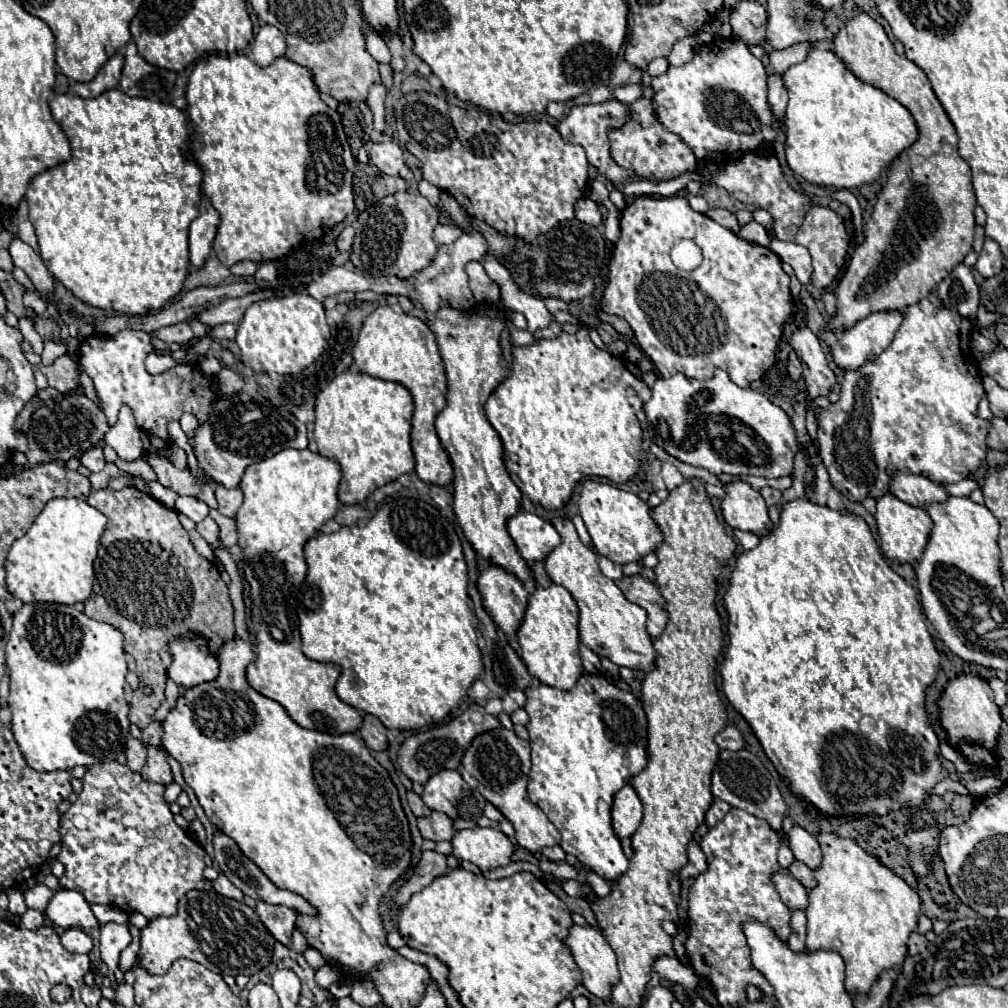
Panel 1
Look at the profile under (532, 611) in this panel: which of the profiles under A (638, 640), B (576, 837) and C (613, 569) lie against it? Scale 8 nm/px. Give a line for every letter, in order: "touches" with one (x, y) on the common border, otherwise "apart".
A: touches (576, 604)
B: touches (561, 688)
C: apart

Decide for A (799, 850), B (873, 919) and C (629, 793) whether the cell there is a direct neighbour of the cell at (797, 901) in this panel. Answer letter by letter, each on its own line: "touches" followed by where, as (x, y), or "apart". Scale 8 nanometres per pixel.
A: apart
B: touches (808, 899)
C: apart

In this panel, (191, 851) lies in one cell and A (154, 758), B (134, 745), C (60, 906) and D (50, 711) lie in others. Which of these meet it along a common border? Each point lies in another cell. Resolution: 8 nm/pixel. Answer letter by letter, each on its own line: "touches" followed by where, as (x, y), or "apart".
A: touches (151, 780)
B: touches (131, 770)
C: touches (78, 892)
D: touches (101, 762)

